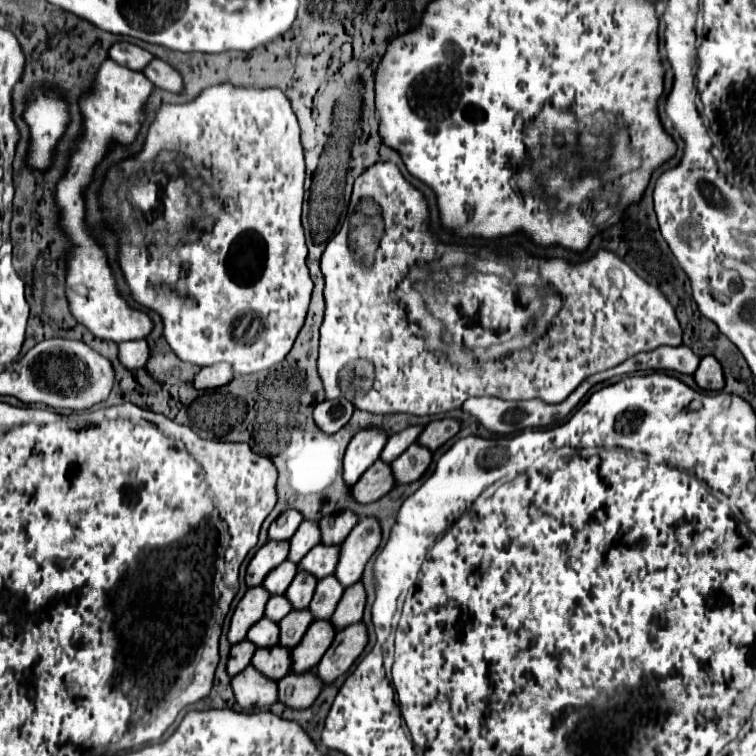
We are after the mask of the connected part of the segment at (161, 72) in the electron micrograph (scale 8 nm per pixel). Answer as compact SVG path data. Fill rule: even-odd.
M152 59L142 69L142 73L160 89L174 91L174 93L182 91L182 77L180 77L180 73L172 65L168 65L166 61L162 61L162 59Z

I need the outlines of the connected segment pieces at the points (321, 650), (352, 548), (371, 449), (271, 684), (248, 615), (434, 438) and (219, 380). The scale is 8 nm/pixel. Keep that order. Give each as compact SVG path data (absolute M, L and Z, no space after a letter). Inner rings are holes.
M314 621L308 627L302 641L296 645L296 649L292 649L292 655L290 655L292 673L306 673L314 665L318 665L318 661L330 647L334 635L336 633L334 633L334 627L330 625L330 621Z
M372 517L358 521L356 527L350 531L350 535L340 545L338 565L334 571L334 577L340 581L344 589L354 585L362 577L364 565L372 557L372 553L378 549L378 545L380 545L378 521Z
M364 429L350 441L344 455L344 473L342 473L344 483L348 487L352 487L368 467L372 467L372 463L380 457L384 445L386 437L376 429Z
M254 667L244 669L240 675L232 679L232 691L236 697L236 703L250 711L250 709L268 709L272 703L276 703L276 681L260 675Z
M252 587L246 591L246 595L240 599L240 603L232 615L232 621L230 621L228 641L232 645L244 641L248 629L264 617L264 605L268 599L270 599L270 595L262 587Z
M440 419L432 421L424 427L420 437L416 439L418 445L426 445L426 449L436 451L440 445L444 445L448 439L452 439L460 429L460 421L456 419Z
M212 365L212 367L202 367L192 385L196 389L214 389L214 387L222 387L232 379L232 371L228 369L228 365Z

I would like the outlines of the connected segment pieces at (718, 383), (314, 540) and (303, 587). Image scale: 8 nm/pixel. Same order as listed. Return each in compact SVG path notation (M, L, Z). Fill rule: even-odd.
M708 355L700 361L700 367L694 373L694 381L700 389L706 391L718 391L724 387L724 375L722 375L722 367L716 361L716 357Z
M304 521L298 531L292 535L290 539L290 553L288 553L288 561L298 563L312 547L316 547L320 543L320 529L318 523L310 523Z
M296 573L292 585L286 589L286 599L290 601L292 609L306 609L312 595L314 595L314 587L316 587L316 577L308 575L308 573Z

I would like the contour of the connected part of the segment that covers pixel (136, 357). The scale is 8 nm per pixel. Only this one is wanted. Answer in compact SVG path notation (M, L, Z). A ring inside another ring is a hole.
M144 339L140 341L124 341L118 343L118 359L126 369L140 369L148 361L148 345Z

